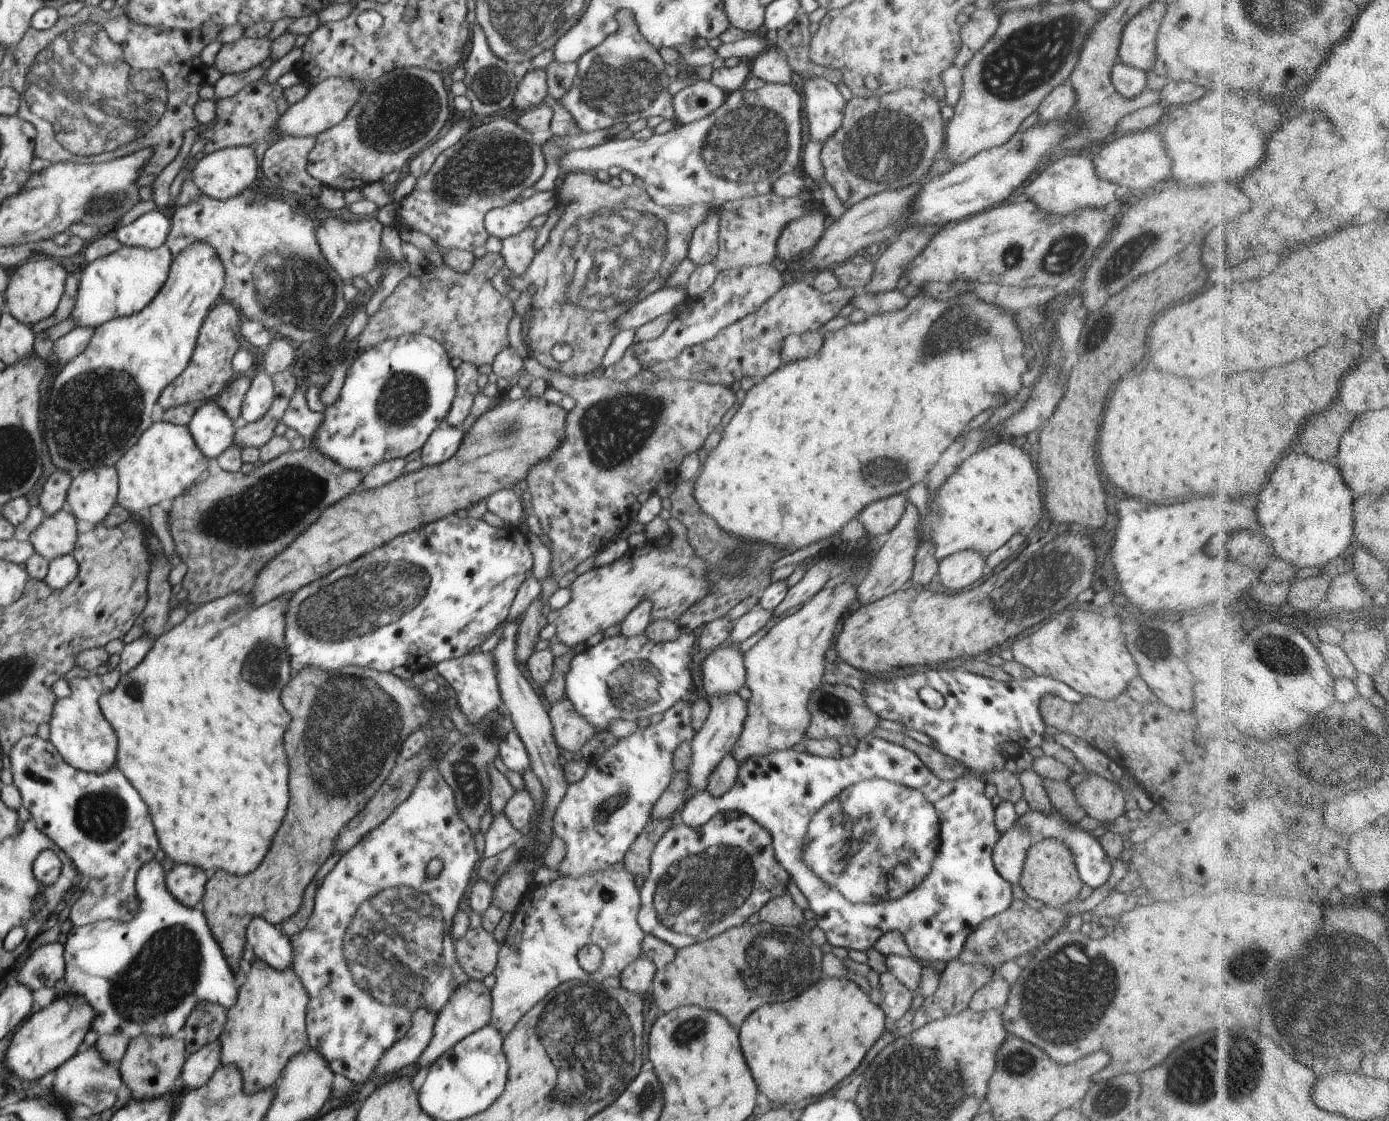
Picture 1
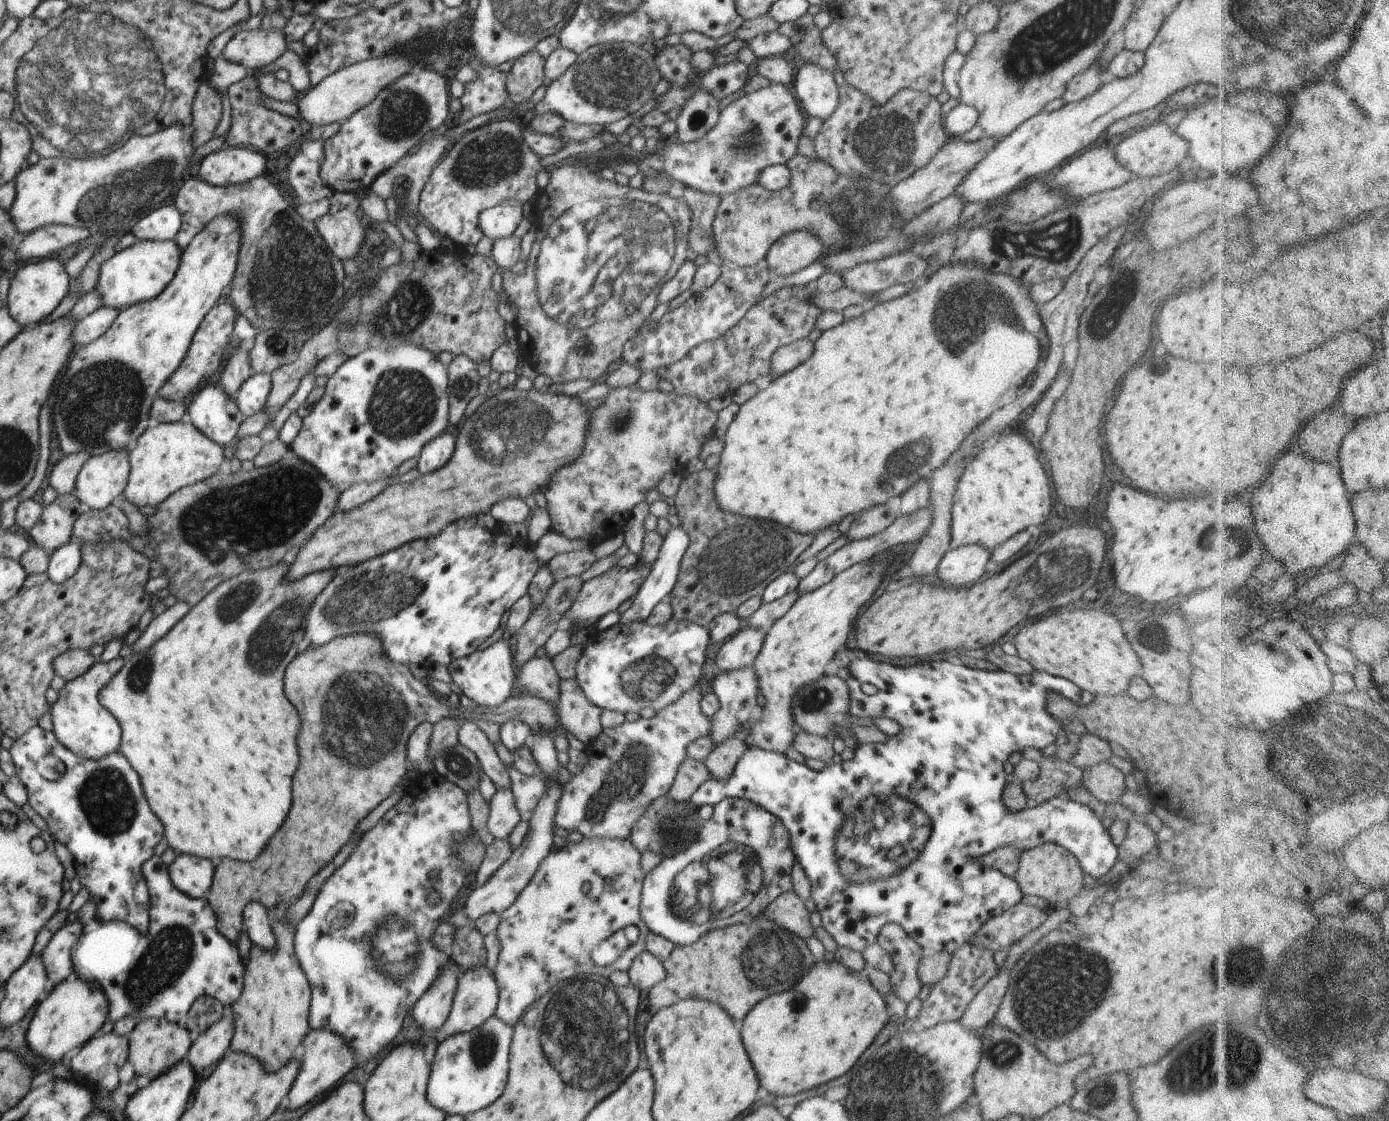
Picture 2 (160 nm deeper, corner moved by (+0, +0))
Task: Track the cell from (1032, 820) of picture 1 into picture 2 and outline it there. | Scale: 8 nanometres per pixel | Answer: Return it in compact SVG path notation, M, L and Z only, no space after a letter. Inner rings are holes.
M858 658L850 662L848 670L850 676L845 683L850 693L849 714L854 718L888 717L901 726L898 734L881 743L857 745L851 760L825 764L821 771L788 759L783 753L760 747L749 748L736 763L730 778L718 780L711 776L690 798L695 812L704 804L715 807L726 797L740 797L759 804L780 818L789 830L795 860L804 868L811 882L811 897L820 913L821 925L838 946L862 952L869 944L877 942L880 929L886 923L896 923L920 944L924 953L954 954L973 940L985 922L1022 900L1024 894L1013 877L970 860L970 856L978 858L999 846L1027 851L1048 843L1060 845L1078 859L1085 874L1096 879L1102 878L1114 866L1118 858L1117 846L1109 829L1102 825L1101 819L1089 806L1062 796L1040 802L1035 808L1011 811L1003 801L1003 790L1008 780L1004 762L1008 761L1008 757L1013 752L1023 753L1028 747L1046 748L1055 742L1064 725L1069 723L1056 721L1046 711L1048 694L1056 692L1080 706L1086 706L1094 700L1095 695L1091 692L1083 691L1071 680L1036 669L1030 674L1015 675L1002 669L990 671L970 668L964 663L952 664L941 658L925 660L913 666L894 666L870 658ZM878 794L888 794L888 805L891 809L893 807L894 814L888 817L890 822L887 822L881 808L877 807L873 812L872 820L866 812L865 826L868 832L873 830L869 834L871 837L868 841L864 839L864 842L855 843L850 834L854 829L852 815L861 816L859 813L862 811L852 810L858 806L864 810L870 804L887 800L887 795L875 797ZM888 859L898 861L904 870L899 870L899 864L895 862L894 866L889 866Z

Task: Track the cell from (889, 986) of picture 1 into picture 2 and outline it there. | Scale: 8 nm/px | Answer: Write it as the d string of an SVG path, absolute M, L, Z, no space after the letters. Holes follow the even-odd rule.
M886 923L880 929L877 943L892 956L894 966L889 976L895 995L908 1004L924 985L917 973L923 948L896 923Z

